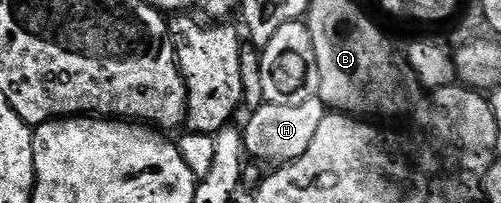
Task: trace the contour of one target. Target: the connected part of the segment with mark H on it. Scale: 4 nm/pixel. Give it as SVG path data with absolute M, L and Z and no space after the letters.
M311 97L300 105L272 105L263 102L250 115L242 131L242 145L247 156L259 159L262 163L281 165L304 157L308 145L312 145L312 133L320 126L320 121L328 114L328 108L321 99Z

